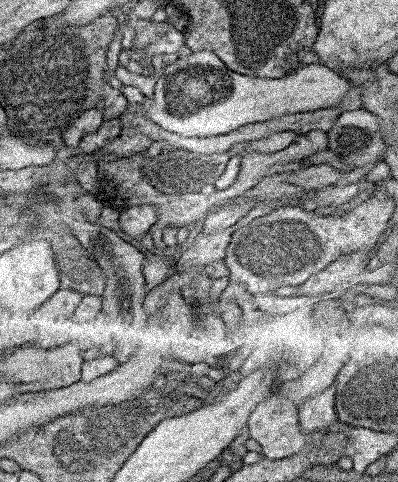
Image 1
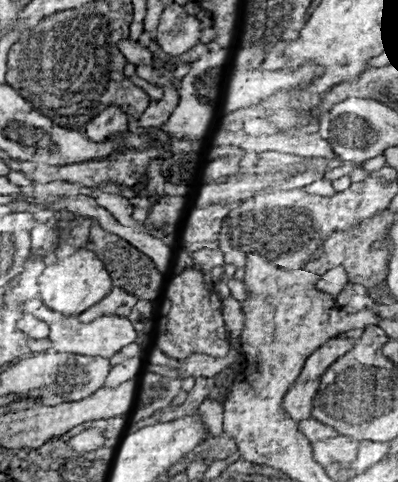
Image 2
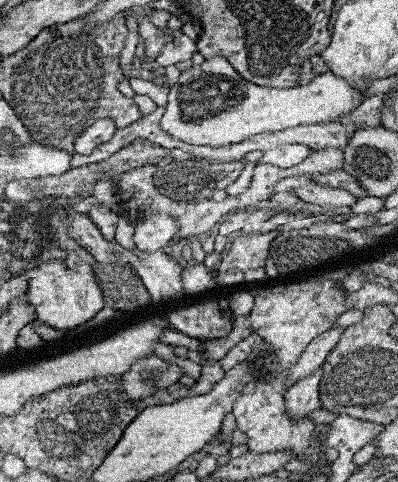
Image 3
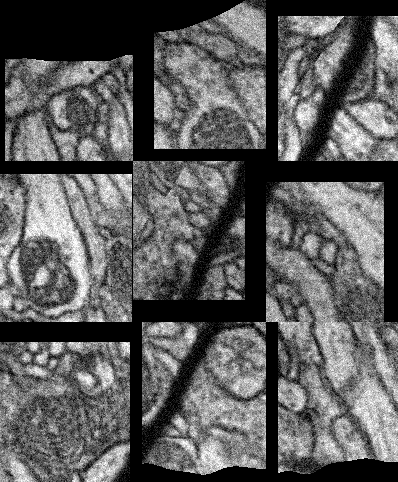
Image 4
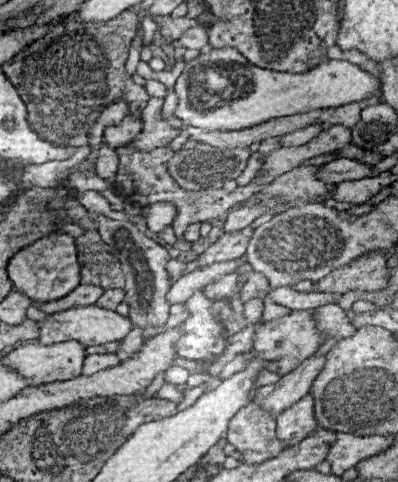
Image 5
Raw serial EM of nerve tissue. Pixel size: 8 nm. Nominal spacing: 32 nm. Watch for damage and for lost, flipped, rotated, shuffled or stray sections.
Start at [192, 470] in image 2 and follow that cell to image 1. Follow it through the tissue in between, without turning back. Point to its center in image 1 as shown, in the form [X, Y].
[223, 472]

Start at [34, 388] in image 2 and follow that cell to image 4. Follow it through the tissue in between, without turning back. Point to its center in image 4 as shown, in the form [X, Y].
[334, 334]

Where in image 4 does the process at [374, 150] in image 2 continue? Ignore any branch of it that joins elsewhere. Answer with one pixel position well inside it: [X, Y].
[70, 108]

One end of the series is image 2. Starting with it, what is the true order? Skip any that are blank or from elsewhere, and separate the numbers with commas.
2, 3, 1, 5, 4

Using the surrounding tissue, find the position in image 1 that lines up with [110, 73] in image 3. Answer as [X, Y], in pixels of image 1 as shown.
[96, 65]

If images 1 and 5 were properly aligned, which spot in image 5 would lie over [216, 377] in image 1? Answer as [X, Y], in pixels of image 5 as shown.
[194, 382]

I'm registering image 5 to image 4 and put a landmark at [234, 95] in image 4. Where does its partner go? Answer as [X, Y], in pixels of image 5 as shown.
[358, 258]

